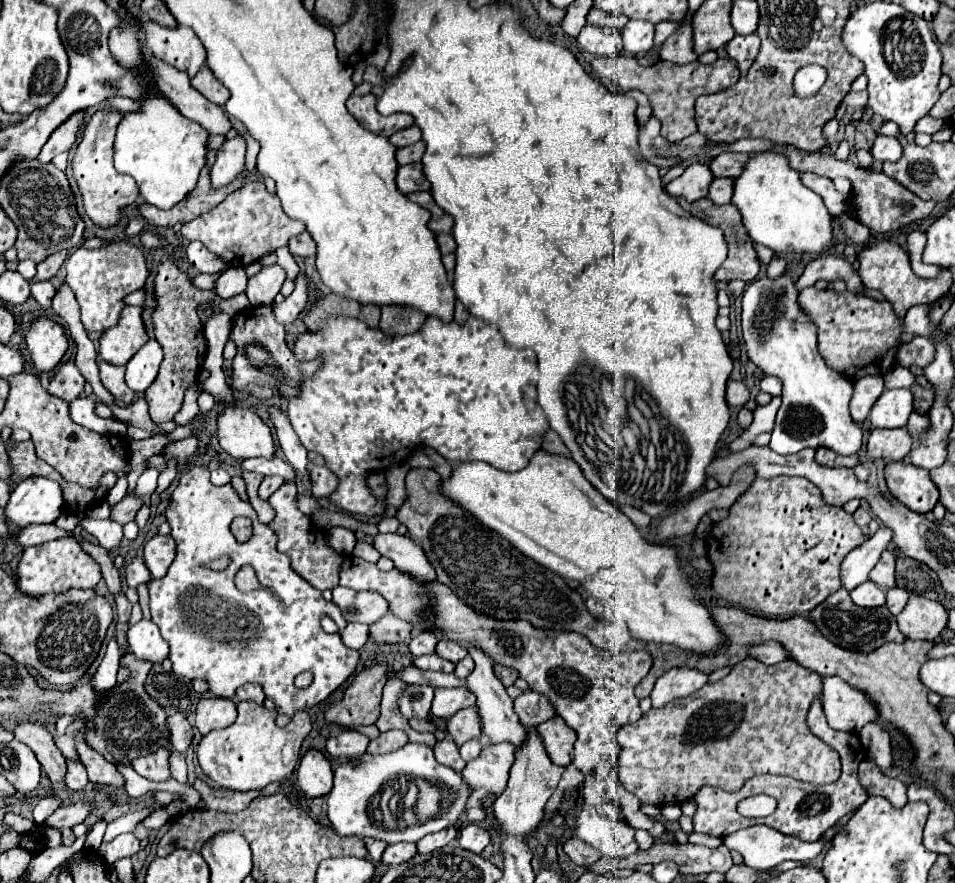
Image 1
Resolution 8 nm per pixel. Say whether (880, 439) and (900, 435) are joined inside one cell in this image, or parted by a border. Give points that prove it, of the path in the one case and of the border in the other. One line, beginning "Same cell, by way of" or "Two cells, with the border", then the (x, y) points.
Same cell, by way of (891, 441)

